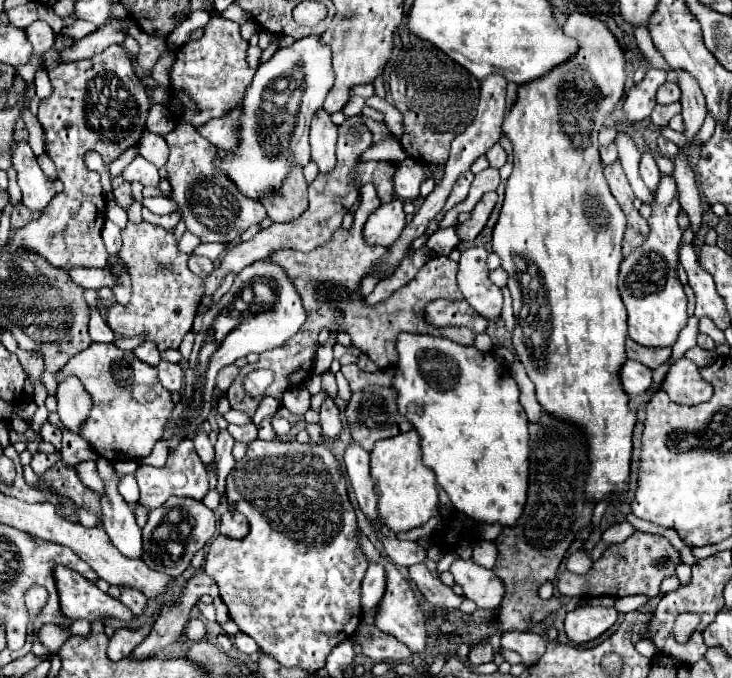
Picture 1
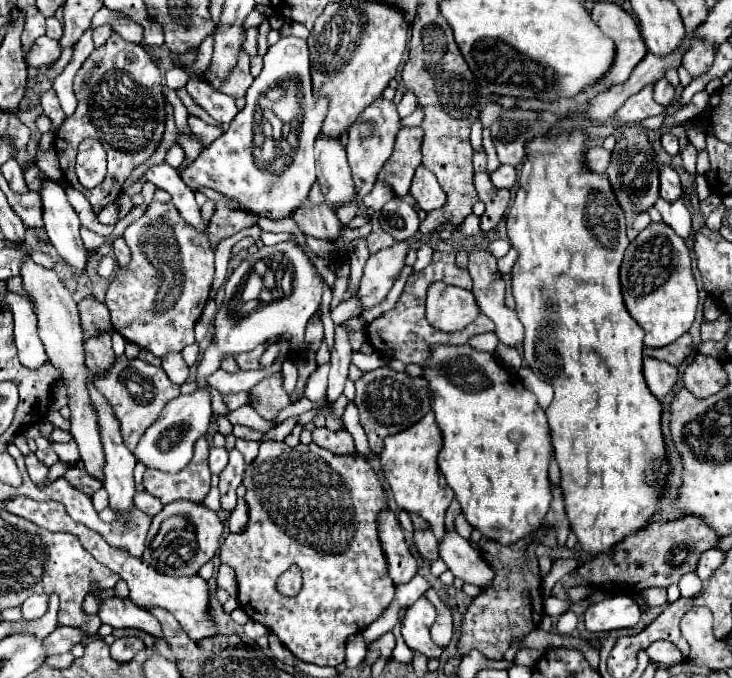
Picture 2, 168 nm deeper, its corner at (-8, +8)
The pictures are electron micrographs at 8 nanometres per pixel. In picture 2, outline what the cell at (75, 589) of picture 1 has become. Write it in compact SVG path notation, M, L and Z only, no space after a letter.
M117 596L107 598L101 604L99 618L103 624L109 624L113 628L135 628L155 638L163 638L161 624L157 622L157 618L151 612L137 608L137 604L133 604L131 600L121 600Z

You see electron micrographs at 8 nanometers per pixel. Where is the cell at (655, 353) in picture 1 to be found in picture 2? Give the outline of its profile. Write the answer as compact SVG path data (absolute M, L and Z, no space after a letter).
M685 334L685 336L681 336L679 340L675 340L673 344L665 346L665 348L657 348L657 350L647 350L645 348L645 354L651 356L651 358L669 362L673 366L681 366L689 356L693 356L697 352L697 348L699 346L693 342L693 338L689 334Z

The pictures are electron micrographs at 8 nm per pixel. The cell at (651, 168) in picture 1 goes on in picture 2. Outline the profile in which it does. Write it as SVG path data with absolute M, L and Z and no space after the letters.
M661 166L661 198L675 202L681 196L681 182L679 182L679 174L669 168L669 166Z

